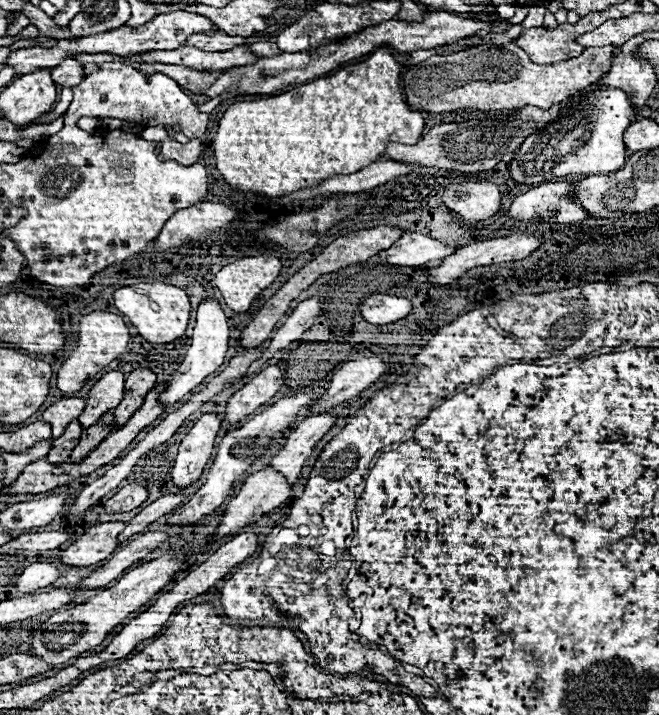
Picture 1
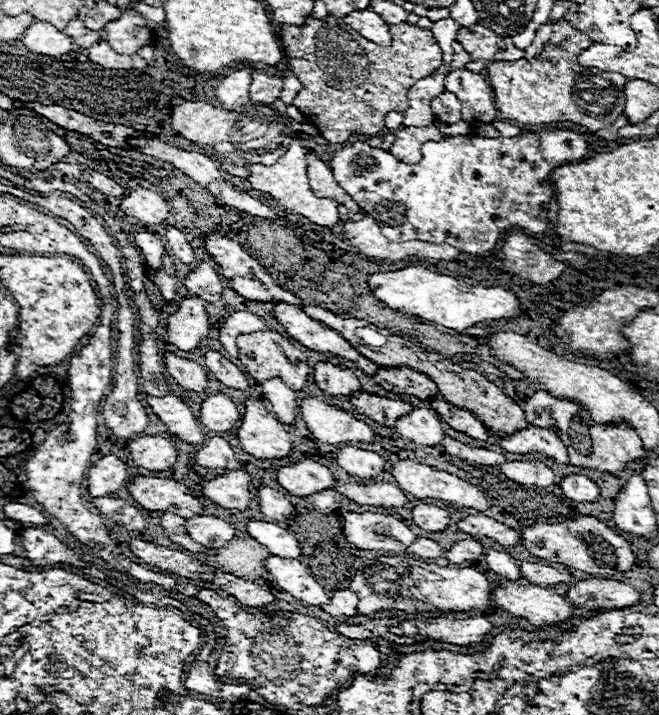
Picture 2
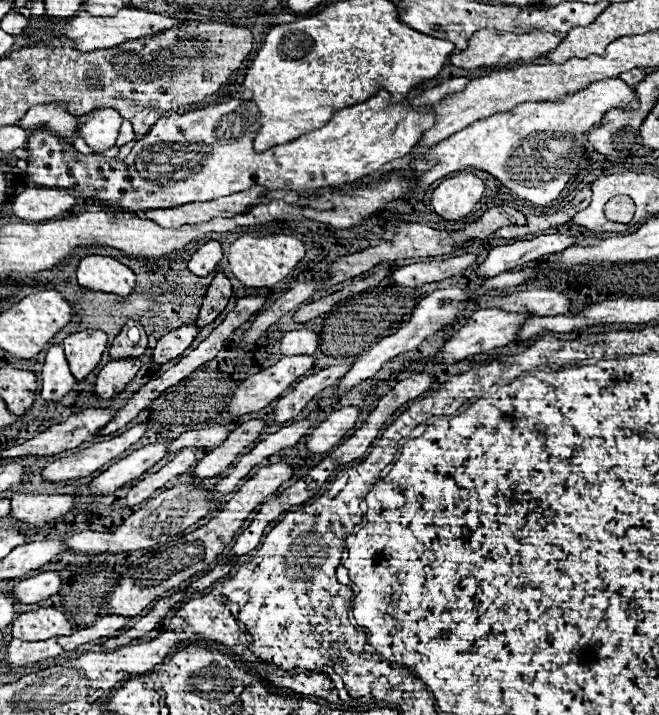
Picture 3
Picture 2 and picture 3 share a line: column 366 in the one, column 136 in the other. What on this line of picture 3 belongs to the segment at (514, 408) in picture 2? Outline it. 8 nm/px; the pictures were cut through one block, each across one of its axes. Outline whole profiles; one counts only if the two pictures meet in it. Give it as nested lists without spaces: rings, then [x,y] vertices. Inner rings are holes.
[[[134,320],[126,322],[122,332],[114,338],[110,346],[110,358],[122,360],[122,358],[140,358],[146,352],[146,334],[142,326]]]

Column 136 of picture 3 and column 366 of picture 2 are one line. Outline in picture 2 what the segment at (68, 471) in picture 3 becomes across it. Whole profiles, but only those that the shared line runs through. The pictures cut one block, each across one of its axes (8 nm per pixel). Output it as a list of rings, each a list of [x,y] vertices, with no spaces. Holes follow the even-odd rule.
[[[314,396],[302,400],[300,412],[314,438],[326,444],[370,442],[374,438],[370,426],[358,420],[352,412],[344,412],[334,404],[324,404]]]

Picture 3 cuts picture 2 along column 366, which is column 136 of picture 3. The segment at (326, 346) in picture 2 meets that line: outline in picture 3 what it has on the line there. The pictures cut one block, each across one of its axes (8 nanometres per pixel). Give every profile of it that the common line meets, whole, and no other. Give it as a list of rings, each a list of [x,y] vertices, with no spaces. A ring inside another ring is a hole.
[[[124,358],[108,362],[96,378],[94,394],[100,400],[112,400],[116,394],[124,392],[128,382],[138,374],[142,362],[138,358]]]

